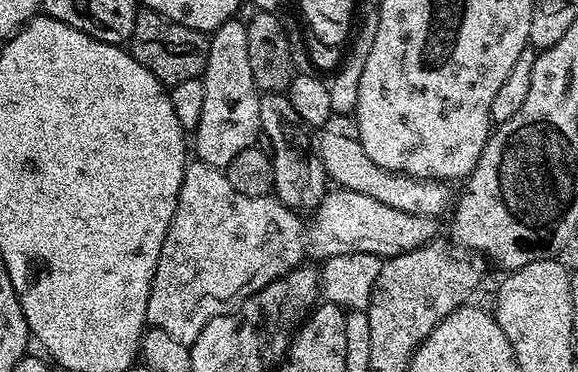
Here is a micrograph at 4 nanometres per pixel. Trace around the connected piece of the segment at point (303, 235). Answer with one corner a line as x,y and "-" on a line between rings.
195,158
187,165
187,169
183,171
181,178
181,190
177,194
177,210
173,214
173,222
169,226
169,230
165,234
165,242
161,246
161,258
157,262
157,270
151,279
151,289
149,290
149,306
147,307
148,325
157,330
165,330
170,338
190,345
197,338
197,334
201,334
201,330
205,330
205,326
213,318
223,315
237,307
241,302
245,302
245,298
249,298
253,294
257,294
257,290
261,290
265,286
269,286
269,282
273,282
277,278
281,278
287,272
292,272
294,268
300,267
304,263
303,260
310,250
313,255
321,256
320,258
328,258
330,256
349,254
350,252
364,252
365,254
373,254
380,258
396,256
397,254
405,254
409,250
417,250
423,244
430,244
436,239
435,236
439,232
436,217
418,216
417,214
405,214
405,210
393,210
393,206
385,206
385,202
377,202
377,198
369,198
365,194
357,194
356,192
348,192
346,190
331,190
324,196
319,207
313,213
311,228
303,225
304,217
295,209
285,206
274,195
266,196
250,196
249,194
241,194
237,190
233,190
233,186
229,186
229,178
226,171
222,168
214,168
205,162
201,162

